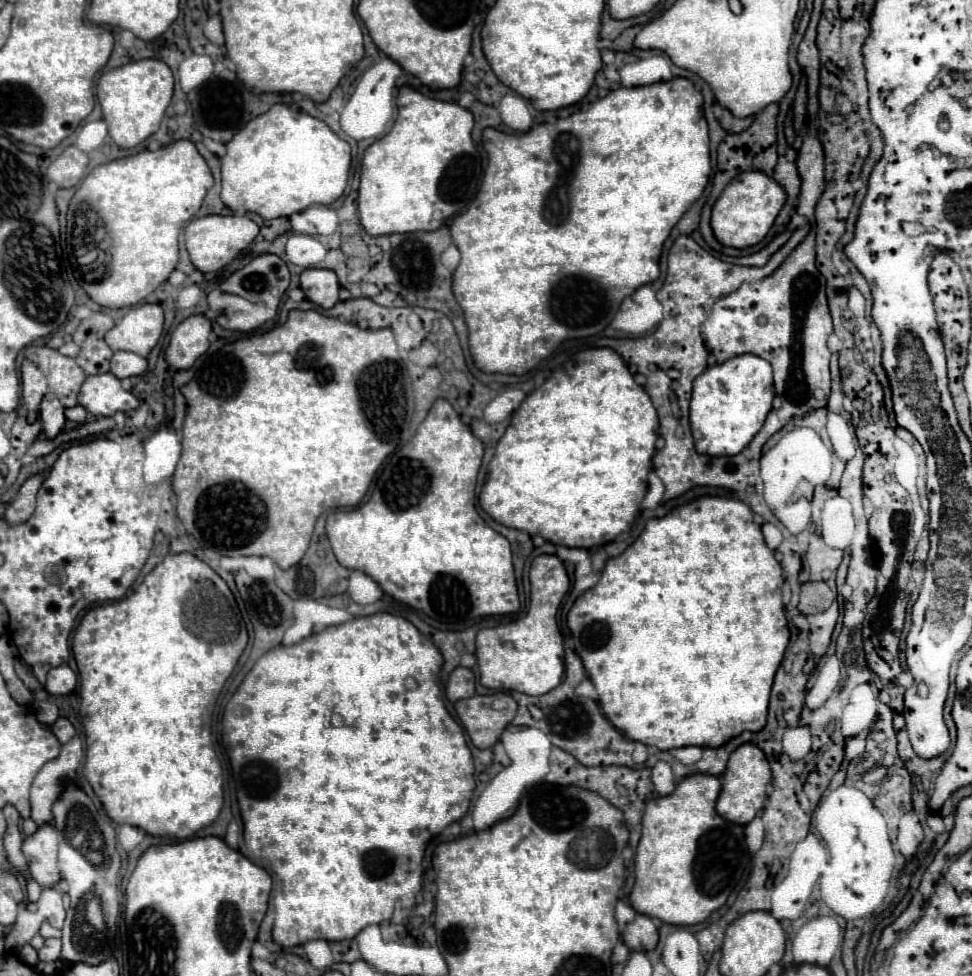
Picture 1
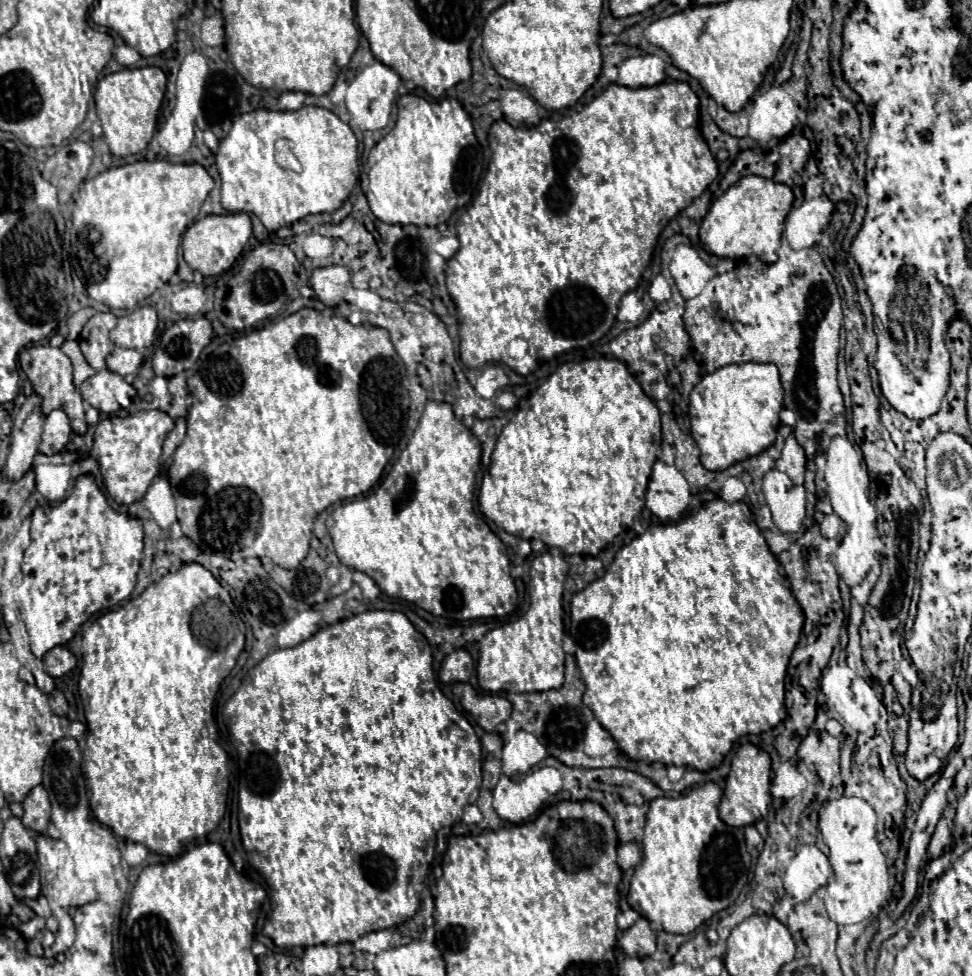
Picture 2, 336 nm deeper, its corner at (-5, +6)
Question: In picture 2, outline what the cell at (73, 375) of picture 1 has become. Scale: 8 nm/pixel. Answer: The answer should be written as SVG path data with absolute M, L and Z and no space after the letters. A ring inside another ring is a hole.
M32 345L26 347L20 353L20 367L28 375L34 391L42 397L42 411L48 415L52 409L62 409L70 417L70 425L74 433L86 433L86 423L84 423L84 405L82 405L82 395L76 389L72 381L72 363L70 359L60 351L50 345Z

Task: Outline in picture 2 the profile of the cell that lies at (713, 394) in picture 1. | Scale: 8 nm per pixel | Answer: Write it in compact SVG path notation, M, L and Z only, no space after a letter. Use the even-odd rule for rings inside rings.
M742 363L742 365L724 365L724 367L720 367L720 369L716 369L714 373L708 373L708 375L704 375L702 379L700 379L700 383L692 389L692 393L690 393L690 411L688 411L688 415L690 415L690 433L692 433L692 437L694 437L694 441L696 441L696 445L698 445L698 449L700 449L700 461L702 461L702 465L706 467L706 469L710 469L710 471L722 471L722 469L726 469L726 467L730 467L730 465L734 465L734 463L738 463L738 461L742 461L742 459L746 459L746 457L752 457L752 455L758 455L758 453L762 453L764 449L768 449L772 443L774 443L774 439L776 439L776 429L778 429L778 425L780 425L780 417L778 417L778 413L780 413L780 409L782 409L782 399L784 399L784 389L782 389L782 383L780 383L780 375L778 375L778 367L774 365L774 363Z

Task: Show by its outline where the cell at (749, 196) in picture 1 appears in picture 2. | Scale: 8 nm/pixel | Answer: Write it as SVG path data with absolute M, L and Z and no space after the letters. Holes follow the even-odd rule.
M746 175L712 203L700 225L700 241L704 243L706 251L718 257L746 259L756 255L766 263L774 263L778 259L776 251L780 247L784 219L793 202L794 194L788 185L758 175Z

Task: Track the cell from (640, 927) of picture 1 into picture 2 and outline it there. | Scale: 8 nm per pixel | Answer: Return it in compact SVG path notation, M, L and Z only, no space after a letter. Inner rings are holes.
M640 917L630 929L620 937L620 947L628 957L650 957L656 951L656 933L650 929L648 919Z

